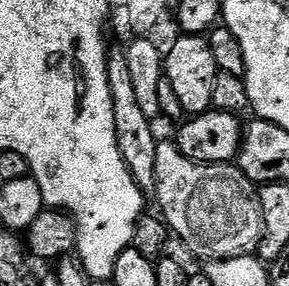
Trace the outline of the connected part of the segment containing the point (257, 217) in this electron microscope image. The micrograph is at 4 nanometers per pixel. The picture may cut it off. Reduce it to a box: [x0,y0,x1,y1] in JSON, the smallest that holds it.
[156,142,264,262]

